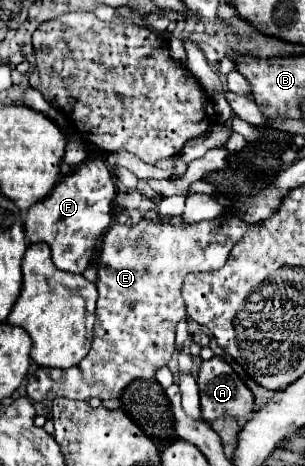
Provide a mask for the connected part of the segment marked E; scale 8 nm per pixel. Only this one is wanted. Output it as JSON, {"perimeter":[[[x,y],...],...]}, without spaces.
{"perimeter":[[[150,212],[140,224],[124,226],[112,224],[102,238],[102,250],[96,260],[98,268],[98,304],[96,304],[96,324],[94,324],[94,342],[84,360],[68,370],[48,370],[38,368],[26,386],[28,398],[34,402],[54,400],[56,396],[66,396],[72,400],[88,400],[88,398],[120,398],[124,386],[138,378],[154,378],[156,370],[168,364],[174,352],[174,330],[178,320],[186,318],[186,306],[180,296],[182,282],[190,272],[214,272],[220,270],[232,250],[232,246],[246,232],[246,222],[222,222],[220,218],[210,222],[198,222],[184,226],[180,218],[162,220],[158,212]]]}

